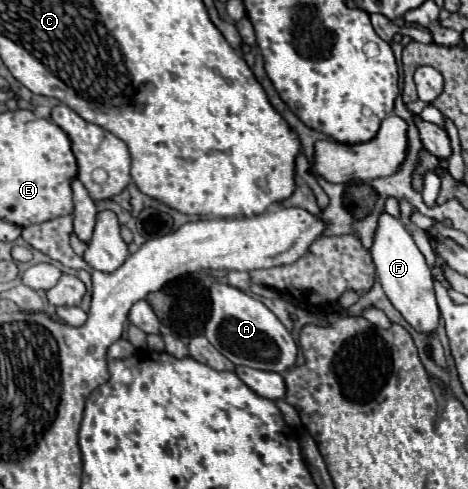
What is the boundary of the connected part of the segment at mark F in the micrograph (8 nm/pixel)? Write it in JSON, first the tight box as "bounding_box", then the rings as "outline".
{"bounding_box":[370,212,440,334],"outline":[[[382,212],[378,216],[378,226],[376,226],[374,236],[372,236],[370,256],[372,256],[374,266],[376,266],[376,278],[382,284],[382,288],[384,288],[388,300],[394,304],[394,308],[416,330],[420,330],[424,334],[434,332],[438,326],[440,312],[438,312],[438,304],[434,298],[432,274],[430,274],[430,268],[428,268],[422,252],[414,244],[410,232],[406,230],[406,226],[398,218],[394,218],[386,212]]]}

